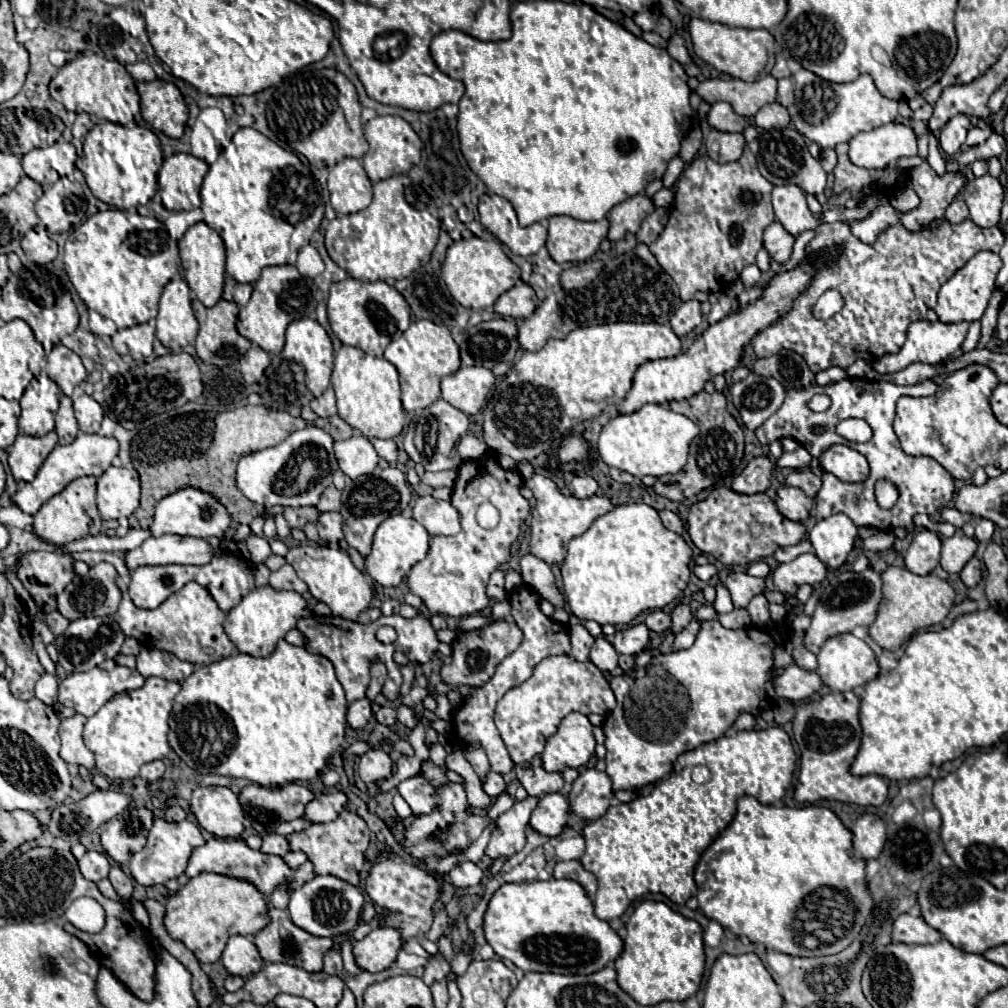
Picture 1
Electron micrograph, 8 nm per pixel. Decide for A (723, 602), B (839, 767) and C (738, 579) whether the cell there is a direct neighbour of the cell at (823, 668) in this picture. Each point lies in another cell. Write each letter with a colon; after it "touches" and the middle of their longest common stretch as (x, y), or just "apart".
A: apart
B: touches (844, 691)
C: apart

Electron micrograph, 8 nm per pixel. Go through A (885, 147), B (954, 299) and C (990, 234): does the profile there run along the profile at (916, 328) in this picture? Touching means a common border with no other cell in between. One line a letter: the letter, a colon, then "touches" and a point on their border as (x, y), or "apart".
A: apart
B: touches (953, 322)
C: touches (902, 344)

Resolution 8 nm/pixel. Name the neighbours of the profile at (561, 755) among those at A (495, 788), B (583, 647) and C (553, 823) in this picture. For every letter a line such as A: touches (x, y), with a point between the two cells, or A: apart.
A: apart
B: apart
C: apart

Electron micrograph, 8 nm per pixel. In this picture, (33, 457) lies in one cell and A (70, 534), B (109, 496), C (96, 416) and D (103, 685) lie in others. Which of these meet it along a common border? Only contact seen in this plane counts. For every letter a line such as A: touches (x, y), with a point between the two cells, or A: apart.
A: apart
B: apart
C: apart
D: apart

